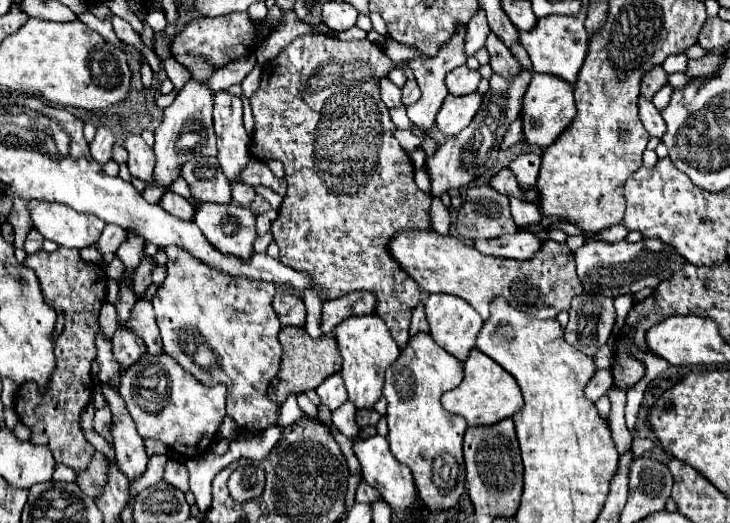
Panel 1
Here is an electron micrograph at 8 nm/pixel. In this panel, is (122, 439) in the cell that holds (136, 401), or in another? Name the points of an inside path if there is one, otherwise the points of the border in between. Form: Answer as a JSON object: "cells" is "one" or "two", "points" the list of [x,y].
{"cells":"two","points":[[116,385],[122,398],[125,400],[139,435],[144,440]]}

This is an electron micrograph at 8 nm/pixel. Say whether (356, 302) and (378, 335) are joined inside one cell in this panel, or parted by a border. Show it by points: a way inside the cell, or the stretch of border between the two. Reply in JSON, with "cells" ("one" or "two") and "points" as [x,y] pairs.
{"cells":"two","points":[[332,336],[335,327],[339,323],[345,321],[345,319],[361,315],[375,314]]}

